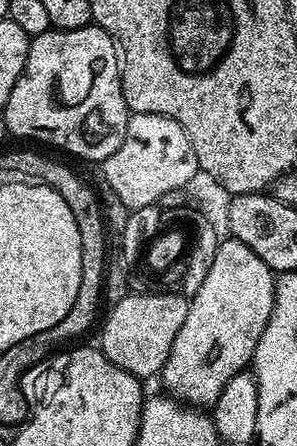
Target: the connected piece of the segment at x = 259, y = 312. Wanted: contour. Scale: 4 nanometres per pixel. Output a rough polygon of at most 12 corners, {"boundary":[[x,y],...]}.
{"boundary":[[218,240],[189,298],[164,392],[212,407],[250,368],[273,270]]}

